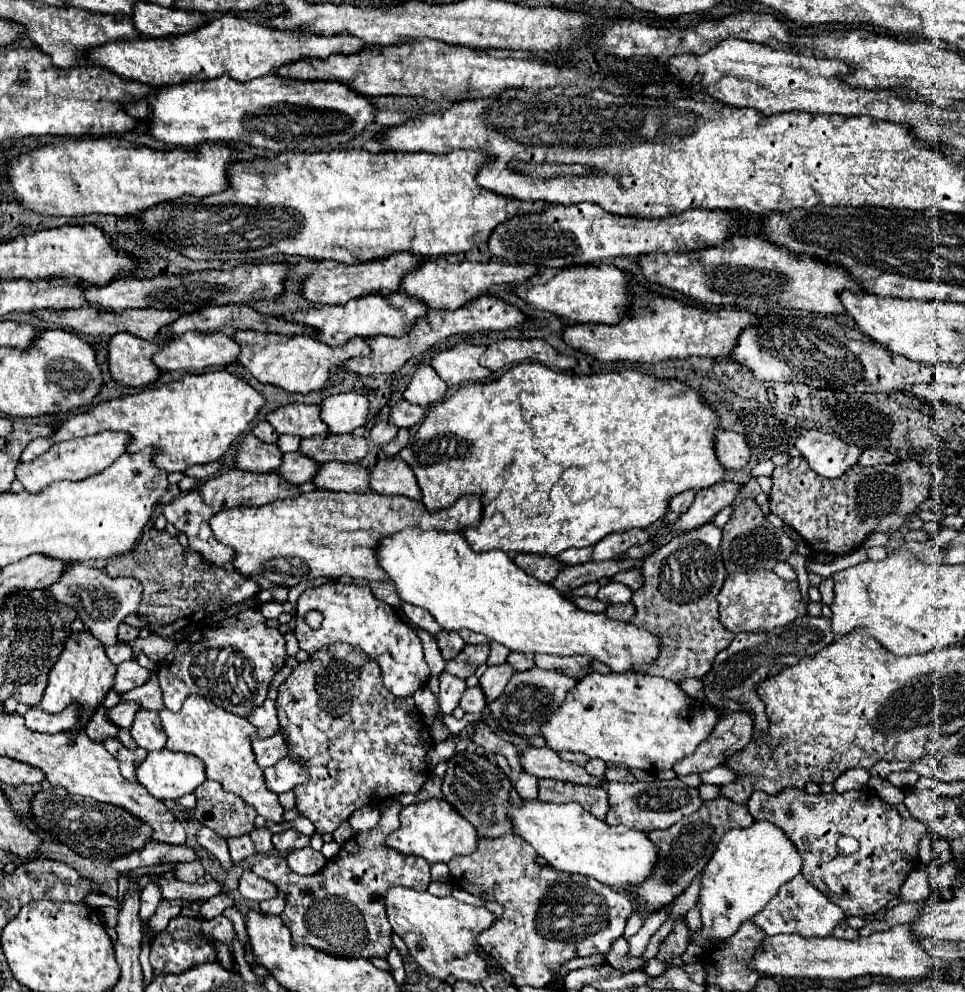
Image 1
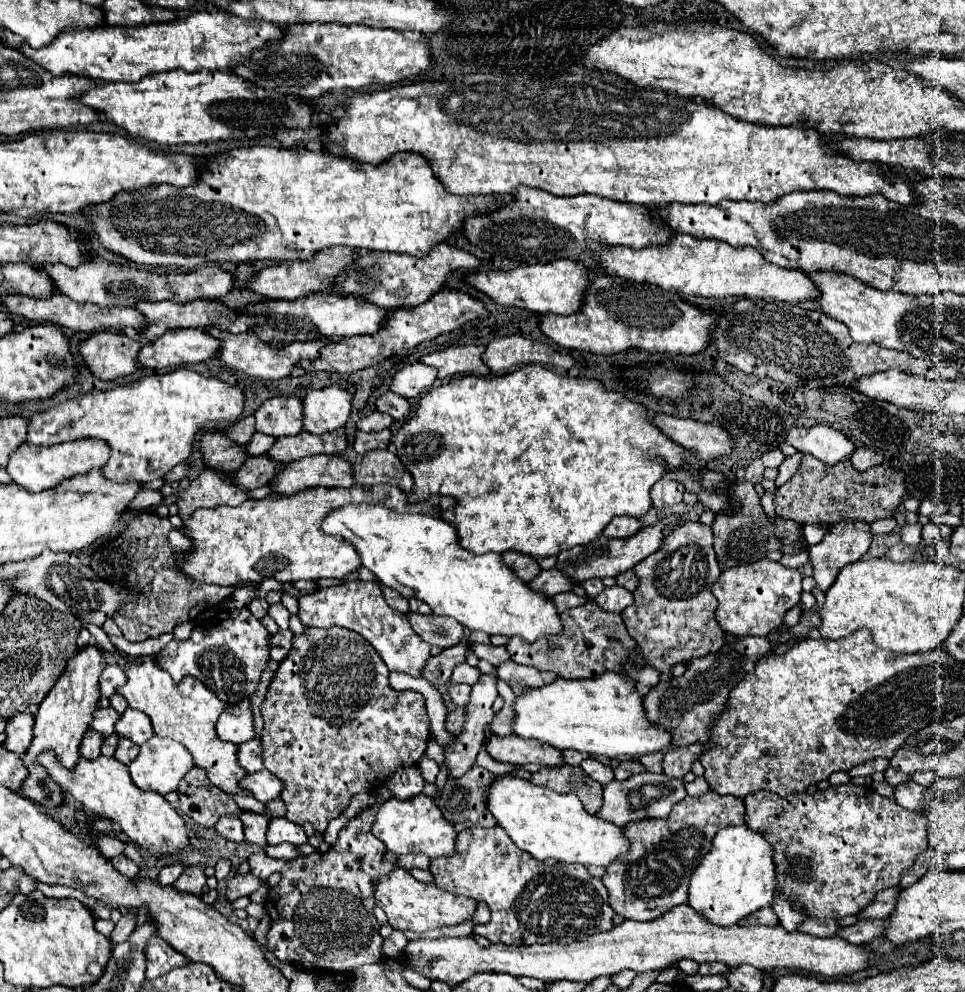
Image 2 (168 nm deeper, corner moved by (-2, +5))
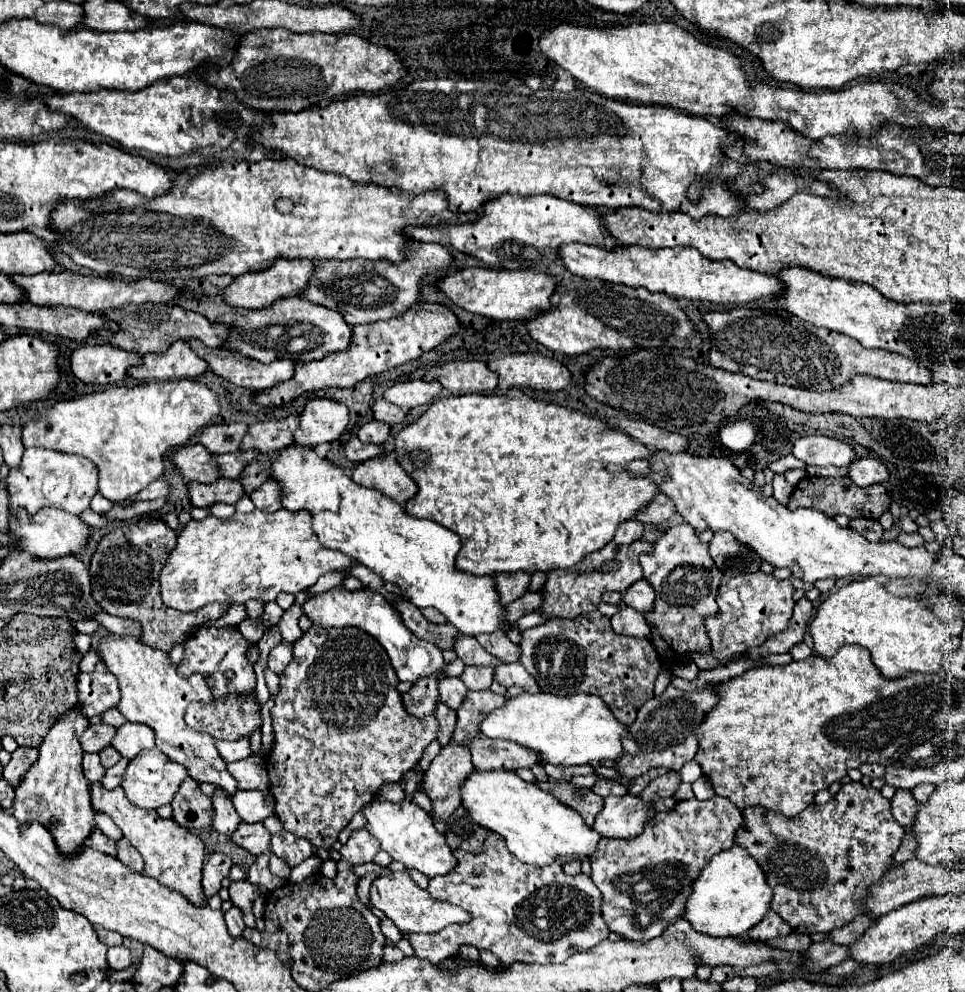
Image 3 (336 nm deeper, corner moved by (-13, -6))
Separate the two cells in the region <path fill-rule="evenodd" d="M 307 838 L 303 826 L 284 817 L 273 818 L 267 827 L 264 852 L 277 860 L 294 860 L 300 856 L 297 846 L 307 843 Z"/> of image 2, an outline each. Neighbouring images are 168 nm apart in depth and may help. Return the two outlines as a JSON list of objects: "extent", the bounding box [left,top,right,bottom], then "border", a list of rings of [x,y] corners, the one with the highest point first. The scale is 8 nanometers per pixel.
[{"extent":[266,817,307,846],"border":[[[284,817],[270,819],[266,831],[268,845],[288,843],[298,846],[307,843],[307,838],[303,826],[294,824]]]},{"extent":[264,843,300,860],"border":[[[281,843],[278,845],[264,845],[264,852],[271,858],[277,860],[294,860],[300,856],[296,845]]]}]

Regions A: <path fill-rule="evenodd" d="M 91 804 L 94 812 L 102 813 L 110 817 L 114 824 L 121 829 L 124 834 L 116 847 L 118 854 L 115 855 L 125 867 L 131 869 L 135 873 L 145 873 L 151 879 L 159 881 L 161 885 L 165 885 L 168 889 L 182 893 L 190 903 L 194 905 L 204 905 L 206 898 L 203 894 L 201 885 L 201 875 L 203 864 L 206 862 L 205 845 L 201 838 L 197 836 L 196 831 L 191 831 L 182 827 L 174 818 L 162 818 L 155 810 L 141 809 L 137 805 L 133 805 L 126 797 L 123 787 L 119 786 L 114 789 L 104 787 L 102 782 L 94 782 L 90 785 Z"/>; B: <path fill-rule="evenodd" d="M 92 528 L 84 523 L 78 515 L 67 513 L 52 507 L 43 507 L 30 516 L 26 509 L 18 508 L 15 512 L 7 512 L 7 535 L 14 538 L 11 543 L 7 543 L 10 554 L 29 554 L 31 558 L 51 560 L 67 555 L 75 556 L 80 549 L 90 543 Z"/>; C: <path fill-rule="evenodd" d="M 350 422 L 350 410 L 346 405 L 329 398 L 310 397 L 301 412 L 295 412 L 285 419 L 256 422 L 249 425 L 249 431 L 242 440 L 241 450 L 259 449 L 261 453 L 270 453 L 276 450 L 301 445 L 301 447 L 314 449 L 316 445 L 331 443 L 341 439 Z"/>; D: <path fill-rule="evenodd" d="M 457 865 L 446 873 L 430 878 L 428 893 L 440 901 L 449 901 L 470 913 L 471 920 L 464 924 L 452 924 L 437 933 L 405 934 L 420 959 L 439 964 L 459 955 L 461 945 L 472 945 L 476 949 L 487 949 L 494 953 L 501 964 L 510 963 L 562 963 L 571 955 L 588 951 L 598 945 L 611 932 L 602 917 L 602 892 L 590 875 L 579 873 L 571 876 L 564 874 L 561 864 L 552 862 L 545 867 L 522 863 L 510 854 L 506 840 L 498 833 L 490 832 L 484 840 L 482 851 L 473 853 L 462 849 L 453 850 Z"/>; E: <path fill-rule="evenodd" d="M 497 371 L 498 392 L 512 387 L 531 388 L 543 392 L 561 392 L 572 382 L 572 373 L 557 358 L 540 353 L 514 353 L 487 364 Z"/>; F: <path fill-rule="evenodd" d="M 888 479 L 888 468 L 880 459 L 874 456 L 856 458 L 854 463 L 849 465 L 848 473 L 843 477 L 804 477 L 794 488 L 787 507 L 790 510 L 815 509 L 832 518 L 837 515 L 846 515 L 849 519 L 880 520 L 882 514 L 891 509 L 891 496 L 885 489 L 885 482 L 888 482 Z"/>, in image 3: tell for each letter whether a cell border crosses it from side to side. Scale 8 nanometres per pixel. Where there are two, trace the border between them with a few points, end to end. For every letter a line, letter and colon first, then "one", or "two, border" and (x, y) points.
A: two, border (124, 838), (141, 857), (143, 872)
B: one
C: two, border (300, 413), (299, 425), (293, 432), (293, 441), (295, 443)
D: one
E: one
F: two, border (847, 473), (859, 486), (868, 486), (875, 483), (884, 484)

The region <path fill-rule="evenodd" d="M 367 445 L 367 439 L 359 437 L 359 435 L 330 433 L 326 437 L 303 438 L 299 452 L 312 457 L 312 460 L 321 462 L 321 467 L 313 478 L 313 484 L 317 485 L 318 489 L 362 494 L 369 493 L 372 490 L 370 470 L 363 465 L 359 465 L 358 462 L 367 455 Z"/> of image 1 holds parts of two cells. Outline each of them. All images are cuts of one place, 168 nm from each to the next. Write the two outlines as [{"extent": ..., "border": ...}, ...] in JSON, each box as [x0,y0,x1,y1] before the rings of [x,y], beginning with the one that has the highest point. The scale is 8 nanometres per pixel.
[{"extent":[299,433,367,464],"border":[[[330,433],[326,437],[303,438],[299,452],[321,464],[330,461],[352,463],[367,455],[367,445],[367,439],[359,435]]]},{"extent":[313,461,371,493],"border":[[[330,461],[321,464],[314,474],[313,484],[318,489],[346,493],[371,492],[370,470],[359,462],[339,463]]]}]

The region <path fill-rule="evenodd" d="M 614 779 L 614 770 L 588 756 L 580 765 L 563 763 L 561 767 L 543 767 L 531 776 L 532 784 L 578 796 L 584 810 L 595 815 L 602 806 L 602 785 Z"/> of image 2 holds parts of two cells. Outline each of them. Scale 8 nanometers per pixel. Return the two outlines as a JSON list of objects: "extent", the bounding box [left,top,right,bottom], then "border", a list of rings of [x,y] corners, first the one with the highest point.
[{"extent":[580,756,614,785],"border":[[[588,756],[586,760],[580,762],[580,768],[585,771],[592,780],[599,782],[599,785],[607,785],[614,779],[614,770],[610,766],[605,766],[601,762]]]},{"extent":[531,763,602,815],"border":[[[563,763],[561,767],[543,767],[531,776],[532,784],[578,796],[584,810],[595,815],[602,806],[602,785],[592,780],[580,765]]]}]

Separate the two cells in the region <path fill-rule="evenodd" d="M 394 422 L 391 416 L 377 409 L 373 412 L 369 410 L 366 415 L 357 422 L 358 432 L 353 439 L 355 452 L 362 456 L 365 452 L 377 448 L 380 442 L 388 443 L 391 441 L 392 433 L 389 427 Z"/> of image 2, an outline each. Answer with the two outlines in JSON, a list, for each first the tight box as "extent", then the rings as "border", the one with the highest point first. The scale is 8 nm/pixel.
[{"extent":[357,409,393,433],"border":[[[377,409],[374,412],[369,410],[369,412],[357,422],[357,430],[365,433],[377,433],[389,429],[393,422],[393,418],[384,412],[379,412]]]},{"extent":[353,429,392,456],"border":[[[389,429],[377,433],[365,433],[358,431],[353,439],[353,448],[355,452],[362,456],[365,452],[377,448],[380,442],[388,443],[391,441],[392,433]]]}]

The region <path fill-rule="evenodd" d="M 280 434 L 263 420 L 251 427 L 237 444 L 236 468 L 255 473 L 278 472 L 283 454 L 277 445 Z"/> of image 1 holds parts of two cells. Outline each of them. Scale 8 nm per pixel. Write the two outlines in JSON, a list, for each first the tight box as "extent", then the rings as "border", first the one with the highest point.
[{"extent":[251,420,280,443],"border":[[[263,420],[259,423],[256,423],[251,427],[251,432],[255,434],[256,437],[259,437],[261,441],[266,443],[277,443],[280,438],[280,434],[269,424],[269,421]]]},{"extent":[236,431,283,473],"border":[[[248,431],[237,444],[236,468],[255,473],[278,472],[283,454],[277,443],[266,443]]]}]

